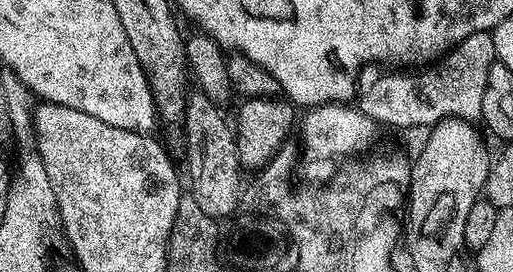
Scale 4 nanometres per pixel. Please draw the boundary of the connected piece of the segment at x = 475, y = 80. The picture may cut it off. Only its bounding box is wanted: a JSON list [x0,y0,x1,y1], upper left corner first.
[357,30,495,130]

